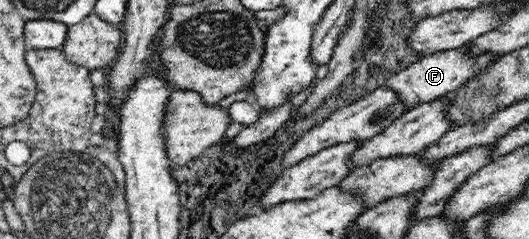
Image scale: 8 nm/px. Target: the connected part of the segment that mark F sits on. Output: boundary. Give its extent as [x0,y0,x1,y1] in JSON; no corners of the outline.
[383,44,498,110]

